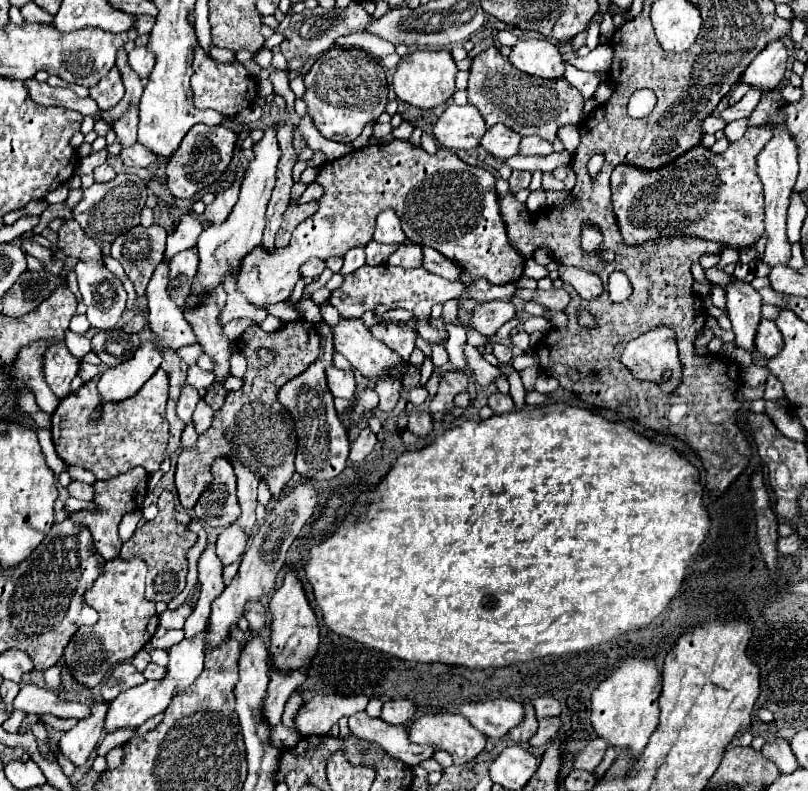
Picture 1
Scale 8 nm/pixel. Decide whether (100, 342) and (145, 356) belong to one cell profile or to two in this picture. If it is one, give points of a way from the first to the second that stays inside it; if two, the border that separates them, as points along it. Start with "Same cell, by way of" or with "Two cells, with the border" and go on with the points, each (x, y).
Two cells, with the border (109, 368), (116, 367), (116, 365), (121, 365), (128, 361), (128, 359), (132, 359), (138, 347), (142, 344)

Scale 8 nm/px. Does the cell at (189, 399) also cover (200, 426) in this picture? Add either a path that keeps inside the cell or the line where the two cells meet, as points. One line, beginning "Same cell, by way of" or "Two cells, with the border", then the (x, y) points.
Two cells, with the border (193, 423), (192, 416), (201, 399)

